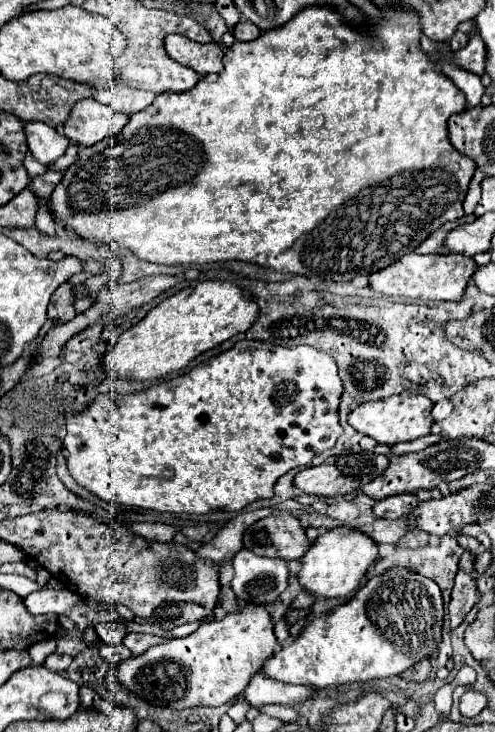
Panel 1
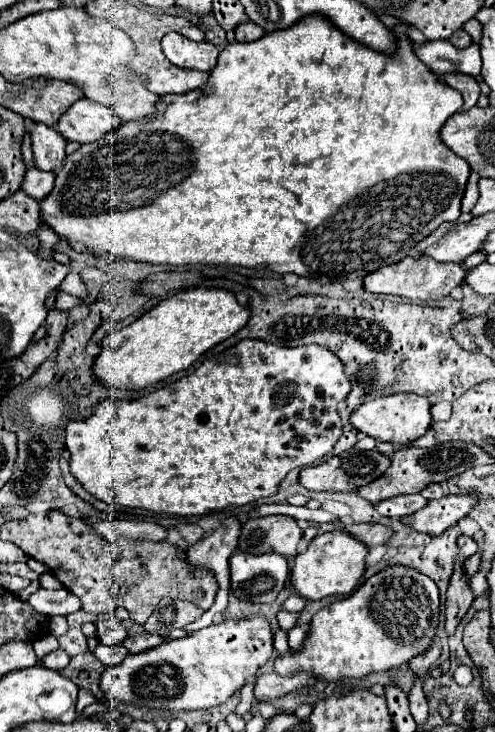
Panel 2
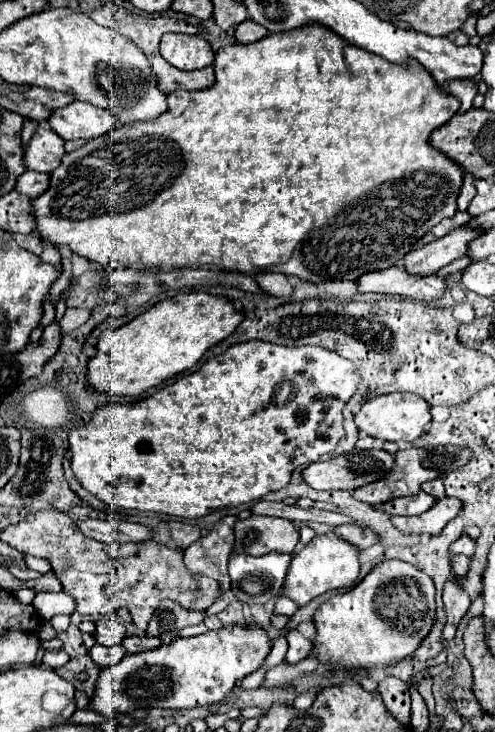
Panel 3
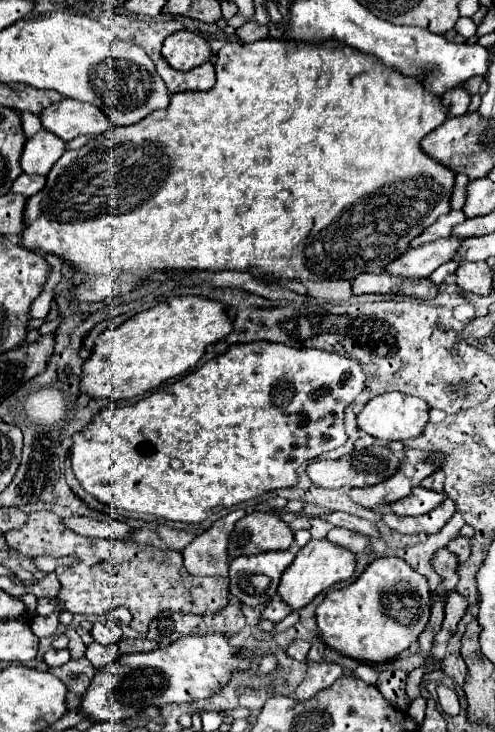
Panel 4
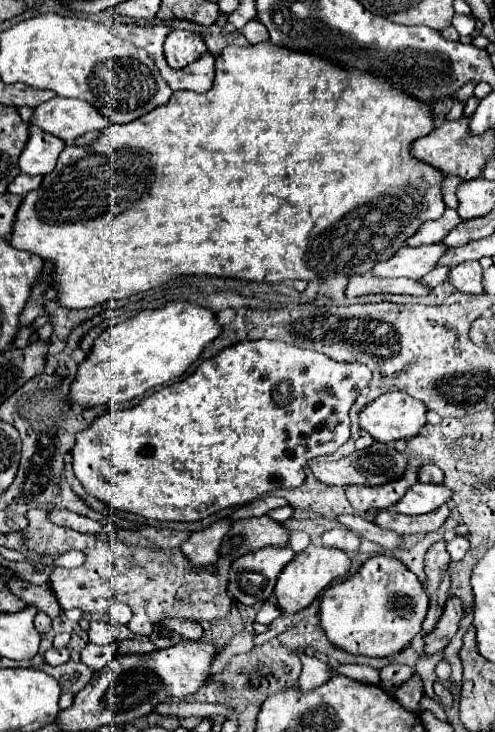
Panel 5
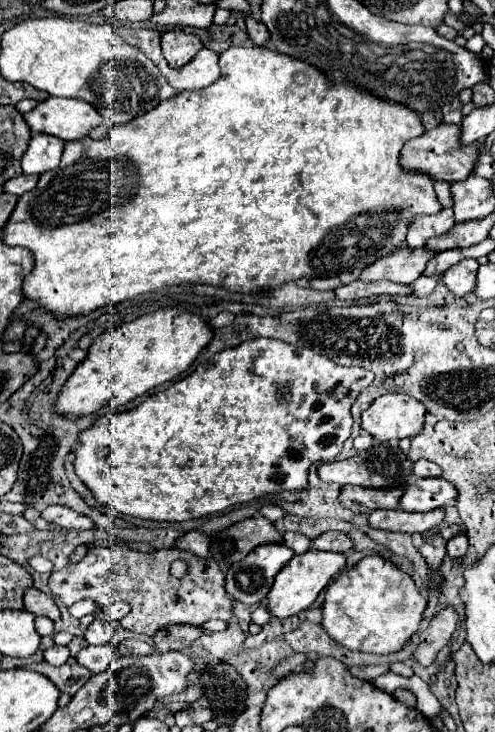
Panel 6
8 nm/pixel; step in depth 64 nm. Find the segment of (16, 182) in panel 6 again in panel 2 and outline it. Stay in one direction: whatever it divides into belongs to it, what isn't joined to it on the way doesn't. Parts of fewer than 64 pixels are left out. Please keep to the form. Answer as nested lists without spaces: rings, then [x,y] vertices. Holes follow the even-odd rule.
[[[30,168],[24,176],[24,182],[20,186],[20,190],[24,190],[28,196],[32,196],[34,200],[44,200],[44,196],[48,196],[48,192],[54,186],[54,172],[44,172],[38,168]]]

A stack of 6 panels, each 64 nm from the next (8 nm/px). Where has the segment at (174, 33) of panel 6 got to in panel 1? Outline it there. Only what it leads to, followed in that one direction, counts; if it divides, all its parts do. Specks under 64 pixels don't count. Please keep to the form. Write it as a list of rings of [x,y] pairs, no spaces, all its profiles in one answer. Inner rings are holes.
[[[168,34],[164,40],[164,48],[174,62],[192,68],[200,76],[222,70],[224,50],[216,42],[198,44],[190,38],[184,38],[182,34]]]

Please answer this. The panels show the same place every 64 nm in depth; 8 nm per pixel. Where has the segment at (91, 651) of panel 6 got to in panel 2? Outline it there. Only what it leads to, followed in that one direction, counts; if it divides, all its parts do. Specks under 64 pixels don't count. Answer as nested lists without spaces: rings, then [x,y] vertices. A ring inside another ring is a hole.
[[[98,644],[96,650],[94,650],[94,656],[104,666],[114,666],[114,664],[120,664],[128,656],[128,650],[124,646],[104,646],[104,644]]]

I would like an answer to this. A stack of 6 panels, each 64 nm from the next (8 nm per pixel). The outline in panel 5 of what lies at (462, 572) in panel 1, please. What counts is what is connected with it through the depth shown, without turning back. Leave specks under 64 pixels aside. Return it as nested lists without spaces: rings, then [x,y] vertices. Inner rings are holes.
[[[448,598],[436,628],[424,636],[424,654],[426,656],[436,654],[446,648],[446,644],[452,640],[452,636],[458,630],[460,618],[462,618],[462,602],[458,598]]]

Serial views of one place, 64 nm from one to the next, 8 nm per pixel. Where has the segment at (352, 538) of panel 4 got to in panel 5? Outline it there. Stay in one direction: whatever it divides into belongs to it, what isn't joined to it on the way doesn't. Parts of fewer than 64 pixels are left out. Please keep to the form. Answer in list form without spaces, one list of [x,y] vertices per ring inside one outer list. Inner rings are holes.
[[[336,528],[336,530],[328,530],[328,532],[324,532],[322,538],[320,538],[320,544],[322,544],[322,546],[328,546],[328,548],[344,550],[344,552],[348,552],[348,554],[354,554],[354,552],[358,550],[360,538],[358,538],[352,530]]]

